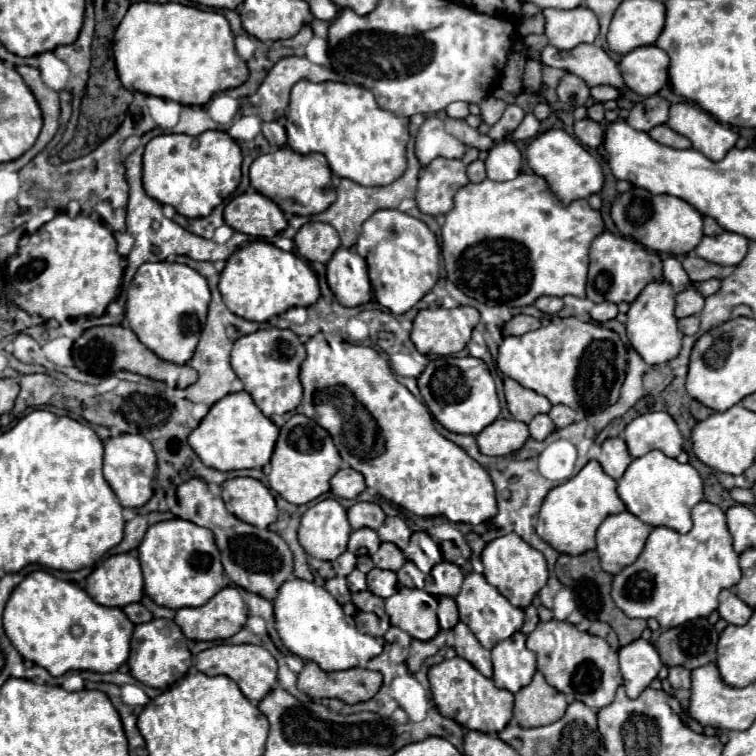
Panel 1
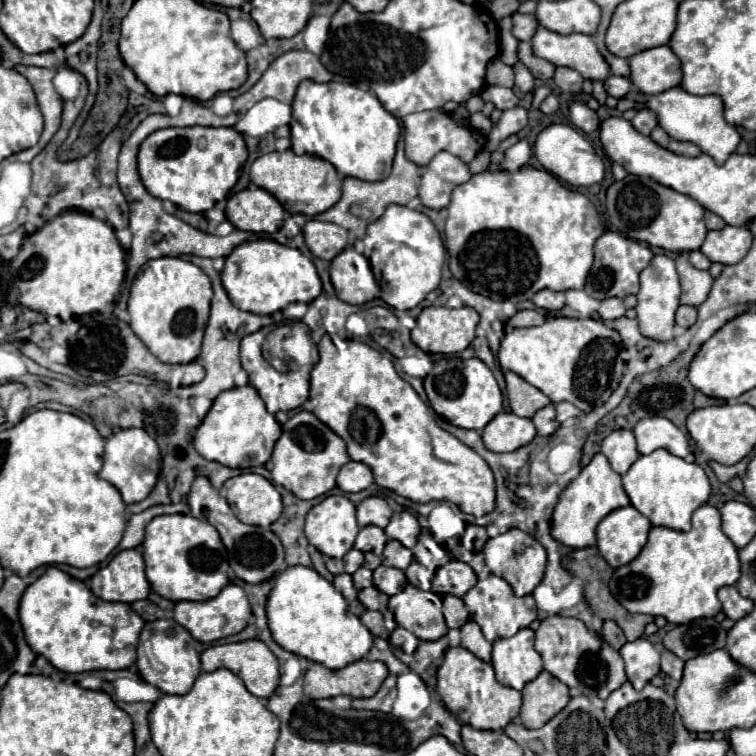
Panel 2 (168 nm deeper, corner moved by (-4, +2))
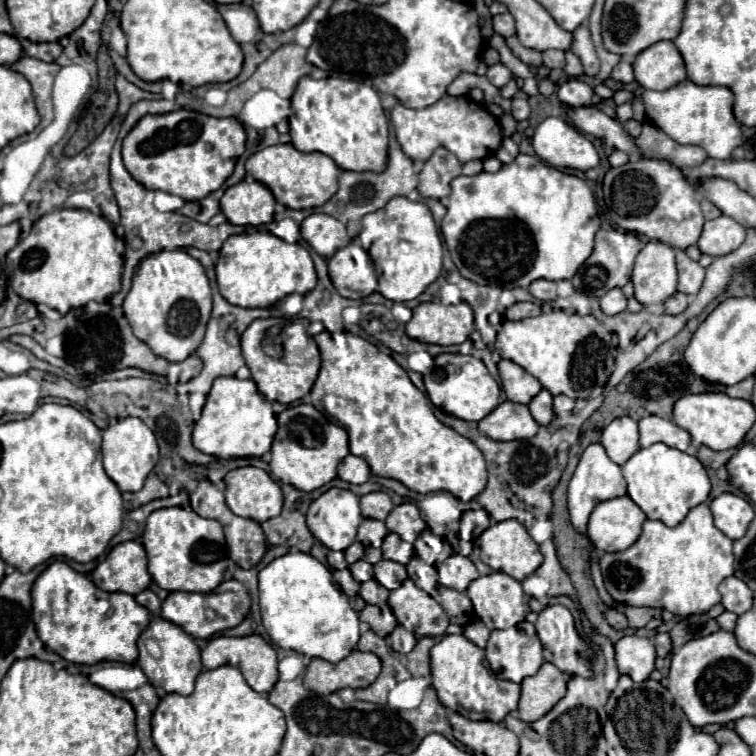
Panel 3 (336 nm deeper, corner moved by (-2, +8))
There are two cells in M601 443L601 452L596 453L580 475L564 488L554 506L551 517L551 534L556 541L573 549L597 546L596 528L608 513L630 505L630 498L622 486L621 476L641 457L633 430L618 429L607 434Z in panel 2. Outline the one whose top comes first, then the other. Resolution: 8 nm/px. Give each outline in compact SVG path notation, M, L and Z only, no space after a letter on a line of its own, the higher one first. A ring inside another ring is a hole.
M618 429L607 434L601 443L601 453L604 454L612 470L624 476L630 466L641 457L633 430Z
M596 453L579 474L564 488L551 517L552 537L571 550L597 546L596 528L600 521L608 513L630 505L630 498L622 486L621 475L612 470L603 453Z

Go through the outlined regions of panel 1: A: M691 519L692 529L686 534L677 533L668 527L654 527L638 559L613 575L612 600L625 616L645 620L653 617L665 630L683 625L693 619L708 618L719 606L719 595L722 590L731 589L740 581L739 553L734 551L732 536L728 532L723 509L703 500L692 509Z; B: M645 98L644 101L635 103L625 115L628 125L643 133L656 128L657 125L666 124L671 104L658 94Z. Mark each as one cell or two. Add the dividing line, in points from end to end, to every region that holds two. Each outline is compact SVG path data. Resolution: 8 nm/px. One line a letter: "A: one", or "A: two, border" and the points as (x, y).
A: one
B: one

